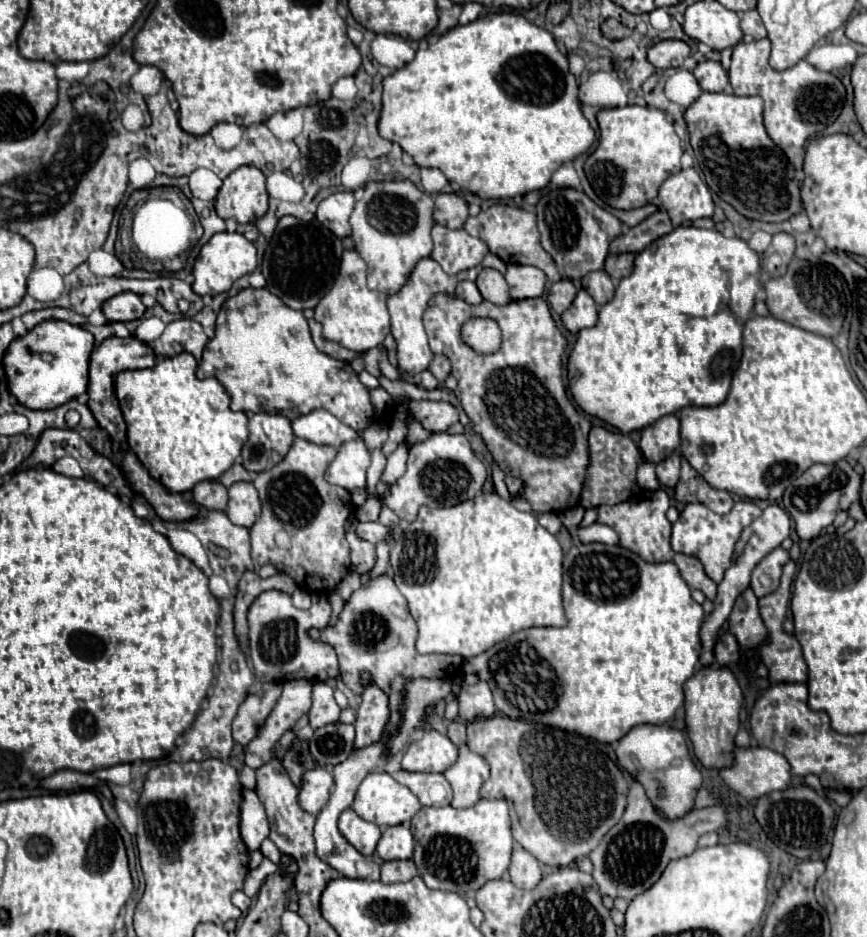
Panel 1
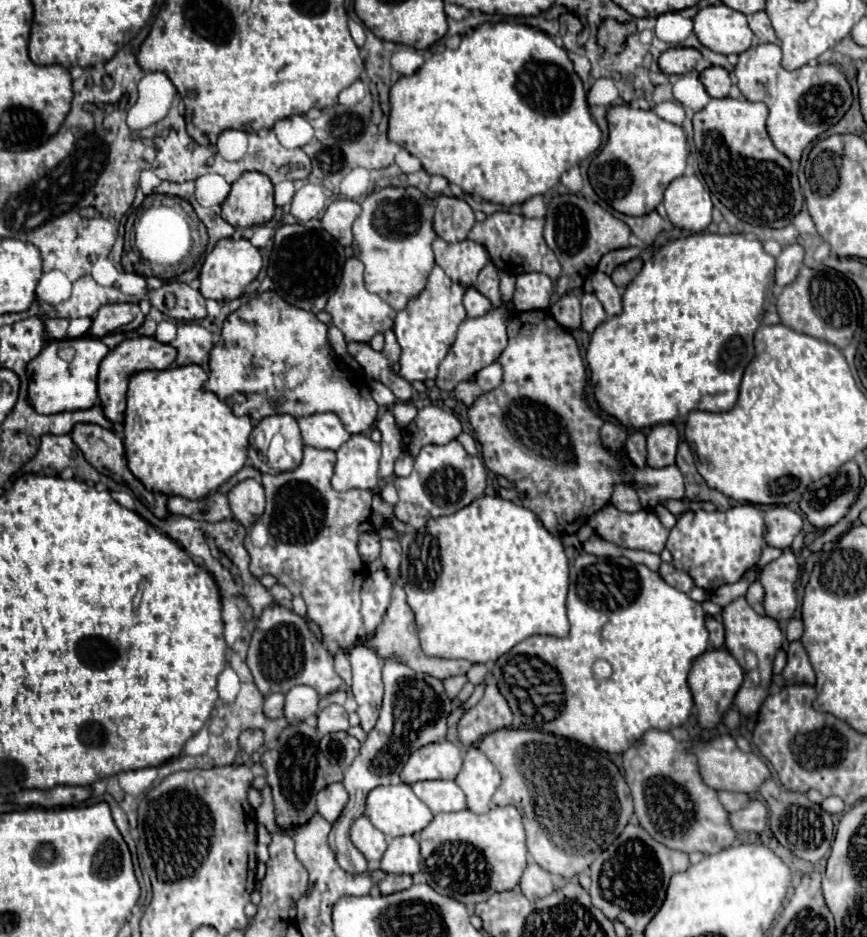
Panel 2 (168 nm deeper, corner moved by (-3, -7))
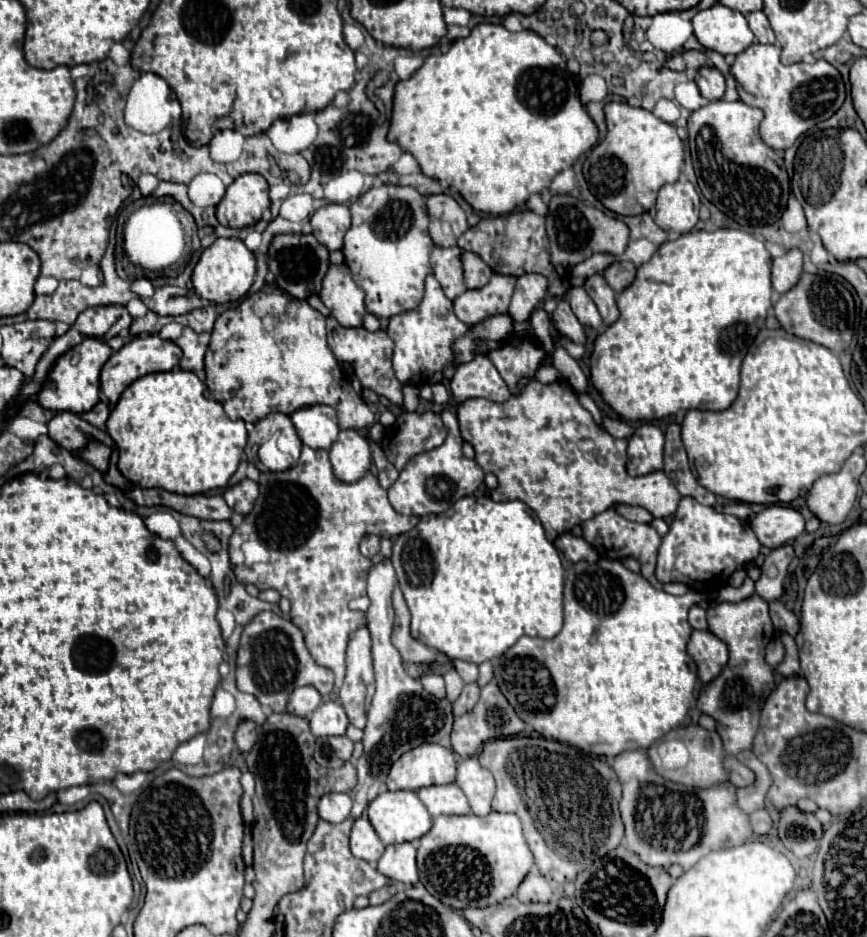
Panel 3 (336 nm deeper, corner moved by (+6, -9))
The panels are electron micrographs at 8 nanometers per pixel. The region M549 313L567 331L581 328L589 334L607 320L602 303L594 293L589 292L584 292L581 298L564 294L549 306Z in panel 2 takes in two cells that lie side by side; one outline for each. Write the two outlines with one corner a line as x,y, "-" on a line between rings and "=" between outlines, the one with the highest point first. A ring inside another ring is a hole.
584,292
581,297
581,320
581,329
589,334
607,320
604,307
594,293
=
564,294
557,302
549,306
549,313
567,331
581,328
581,298
578,296

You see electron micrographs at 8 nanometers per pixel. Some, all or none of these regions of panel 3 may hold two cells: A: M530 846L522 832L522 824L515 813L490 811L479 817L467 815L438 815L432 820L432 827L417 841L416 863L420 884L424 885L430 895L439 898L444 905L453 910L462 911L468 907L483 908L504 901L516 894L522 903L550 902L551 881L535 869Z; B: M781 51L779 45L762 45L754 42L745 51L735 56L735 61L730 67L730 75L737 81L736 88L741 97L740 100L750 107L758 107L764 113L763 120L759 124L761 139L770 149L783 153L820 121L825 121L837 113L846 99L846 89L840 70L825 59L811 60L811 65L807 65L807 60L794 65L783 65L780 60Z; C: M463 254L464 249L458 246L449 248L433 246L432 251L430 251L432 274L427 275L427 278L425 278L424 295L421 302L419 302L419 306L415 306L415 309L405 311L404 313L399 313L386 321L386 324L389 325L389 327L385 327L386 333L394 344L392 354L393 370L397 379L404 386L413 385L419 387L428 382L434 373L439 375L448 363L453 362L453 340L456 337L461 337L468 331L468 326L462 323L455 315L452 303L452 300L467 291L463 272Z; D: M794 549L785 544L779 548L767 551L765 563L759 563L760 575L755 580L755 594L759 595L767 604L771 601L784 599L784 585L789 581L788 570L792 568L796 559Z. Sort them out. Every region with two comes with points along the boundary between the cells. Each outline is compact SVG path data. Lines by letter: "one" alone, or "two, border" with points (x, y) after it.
A: two, border (534, 869), (520, 881), (515, 890), (516, 893)
B: one
C: two, border (433, 273), (444, 294), (452, 299)
D: one

